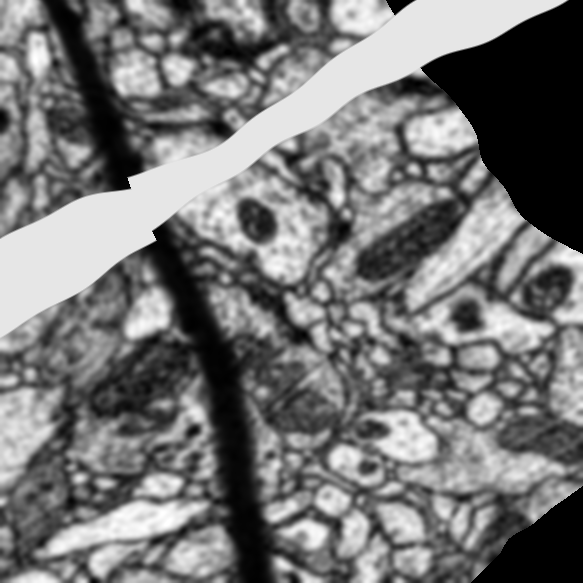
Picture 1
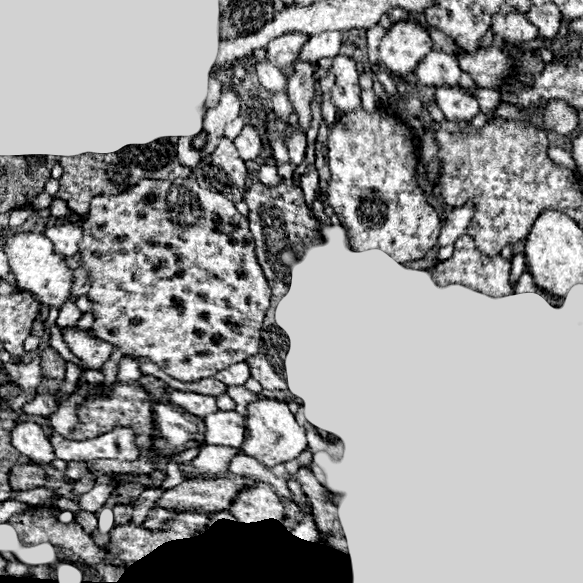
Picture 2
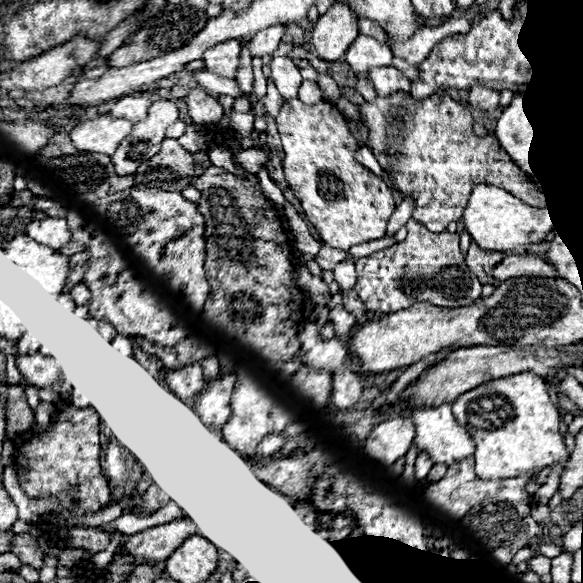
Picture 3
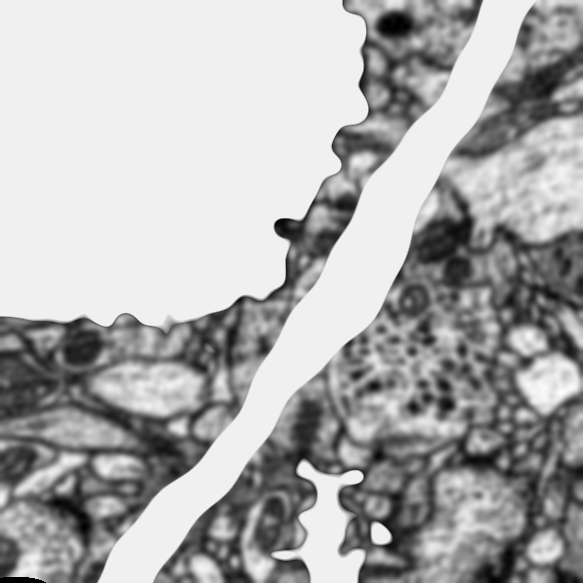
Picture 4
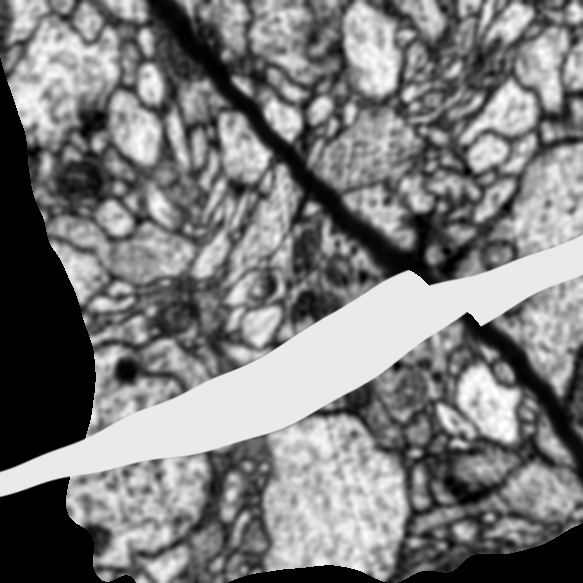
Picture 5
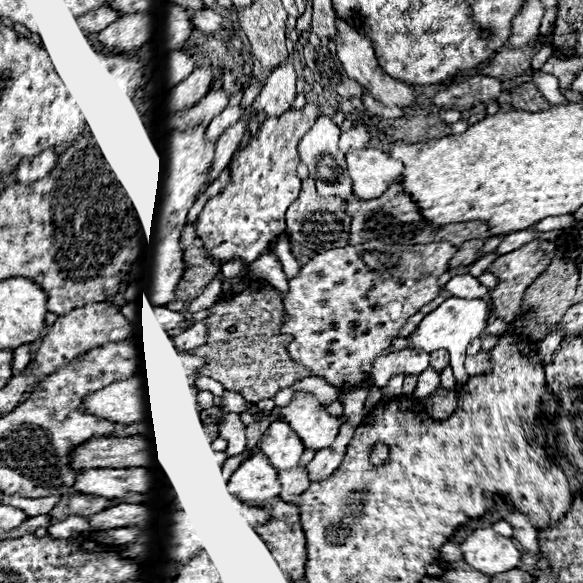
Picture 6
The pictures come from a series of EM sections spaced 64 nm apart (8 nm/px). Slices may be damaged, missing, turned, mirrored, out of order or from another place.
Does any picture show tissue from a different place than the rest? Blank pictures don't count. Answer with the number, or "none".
none

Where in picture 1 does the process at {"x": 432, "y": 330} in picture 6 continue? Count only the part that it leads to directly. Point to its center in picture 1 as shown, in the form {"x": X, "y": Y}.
{"x": 135, "y": 520}

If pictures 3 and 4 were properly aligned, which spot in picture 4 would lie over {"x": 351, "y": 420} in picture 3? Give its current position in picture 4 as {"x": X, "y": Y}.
{"x": 168, "y": 451}

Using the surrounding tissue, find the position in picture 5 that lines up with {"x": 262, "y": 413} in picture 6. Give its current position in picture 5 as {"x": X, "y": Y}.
{"x": 438, "y": 145}

